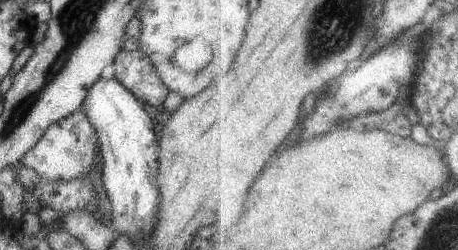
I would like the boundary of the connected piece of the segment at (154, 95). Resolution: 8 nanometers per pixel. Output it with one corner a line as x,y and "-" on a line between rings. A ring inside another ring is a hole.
123,49
114,60
115,79
127,87
137,100
151,106
163,104
170,90
163,84
151,60
140,49

